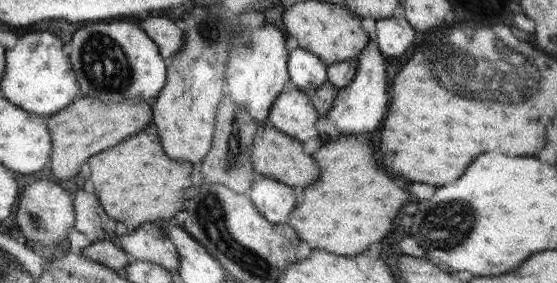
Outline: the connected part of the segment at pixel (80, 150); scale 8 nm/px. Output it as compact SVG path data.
M78 97L72 104L70 104L67 108L64 108L64 111L58 112L55 115L49 115L49 119L47 122L48 128L51 129L52 138L54 138L54 150L51 152L51 159L50 159L50 172L52 176L57 180L60 180L61 183L66 184L67 182L62 182L62 180L68 180L68 178L72 178L72 176L76 176L78 174L78 168L86 162L86 160L90 159L90 156L94 156L94 154L98 154L98 152L102 152L102 150L106 150L106 148L112 148L112 146L116 146L118 142L122 142L122 140L128 139L128 136L134 136L134 134L138 134L138 132L142 132L144 127L148 123L152 123L153 113L152 113L152 99L148 101L142 101L142 103L129 103L129 102L120 102L116 103L113 101L102 101L102 100L94 100L94 98L84 98Z

